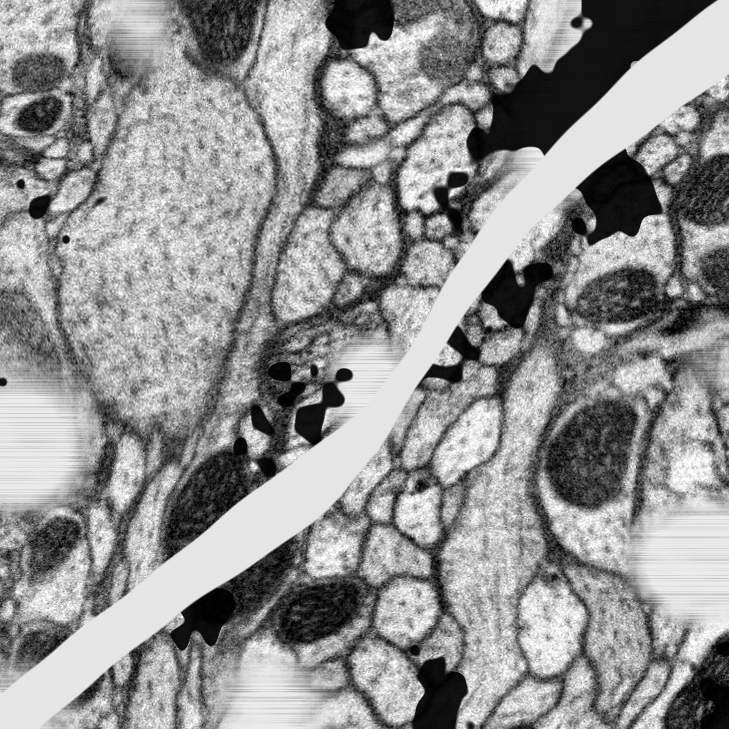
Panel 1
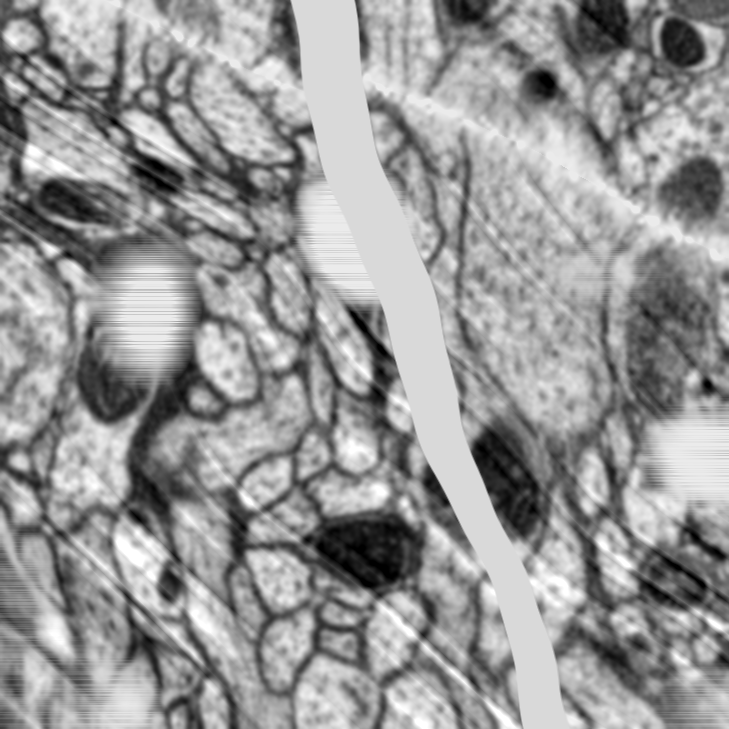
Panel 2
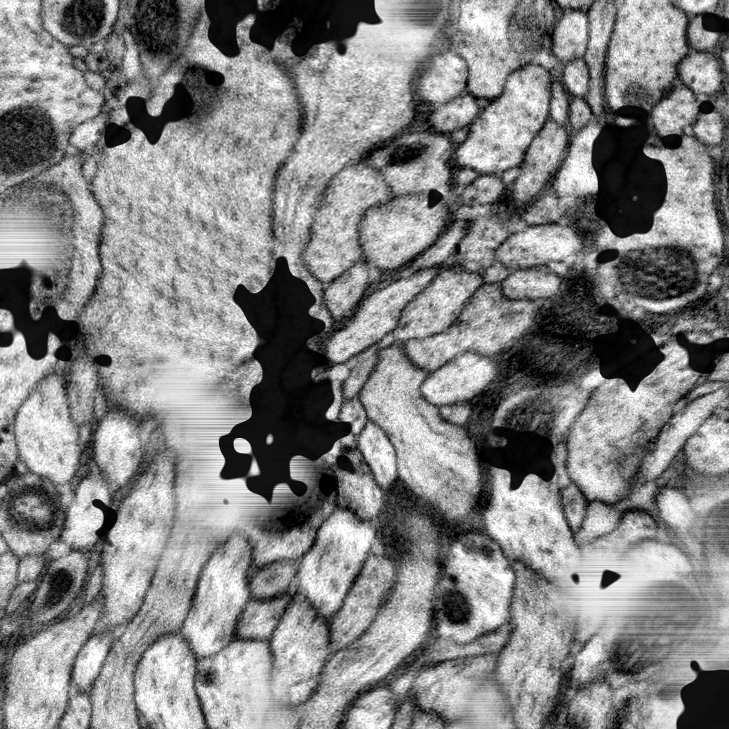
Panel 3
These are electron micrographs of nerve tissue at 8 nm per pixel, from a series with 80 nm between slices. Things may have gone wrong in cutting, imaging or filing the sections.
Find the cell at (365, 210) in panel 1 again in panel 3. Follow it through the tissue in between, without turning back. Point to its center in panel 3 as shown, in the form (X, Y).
(401, 230)

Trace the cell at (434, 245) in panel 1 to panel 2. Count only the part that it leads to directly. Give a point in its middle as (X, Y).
(276, 223)

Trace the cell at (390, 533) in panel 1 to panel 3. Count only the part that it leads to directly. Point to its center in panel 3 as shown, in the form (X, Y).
(355, 484)

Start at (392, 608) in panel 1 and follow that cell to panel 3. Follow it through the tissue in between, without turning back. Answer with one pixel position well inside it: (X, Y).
(338, 549)

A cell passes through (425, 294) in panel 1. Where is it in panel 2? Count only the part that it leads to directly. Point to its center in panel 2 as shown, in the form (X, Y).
(289, 297)

